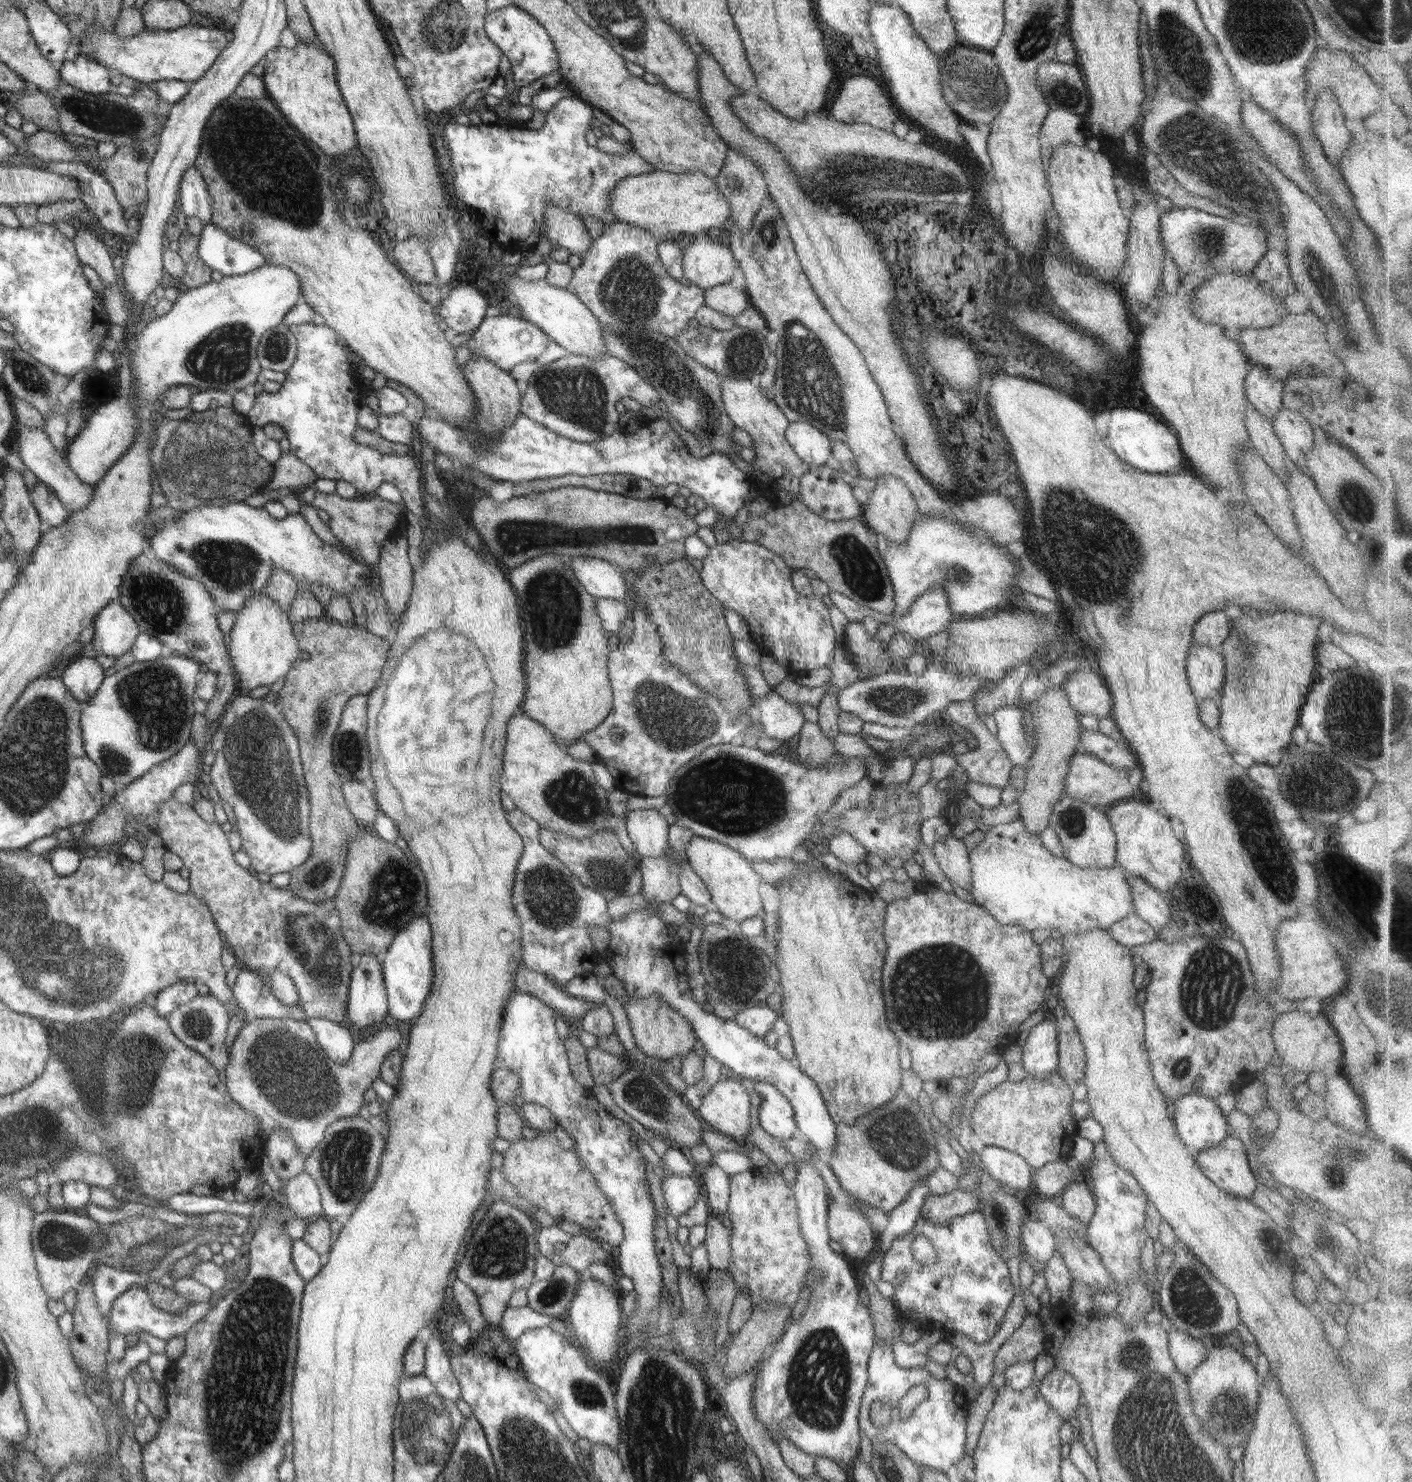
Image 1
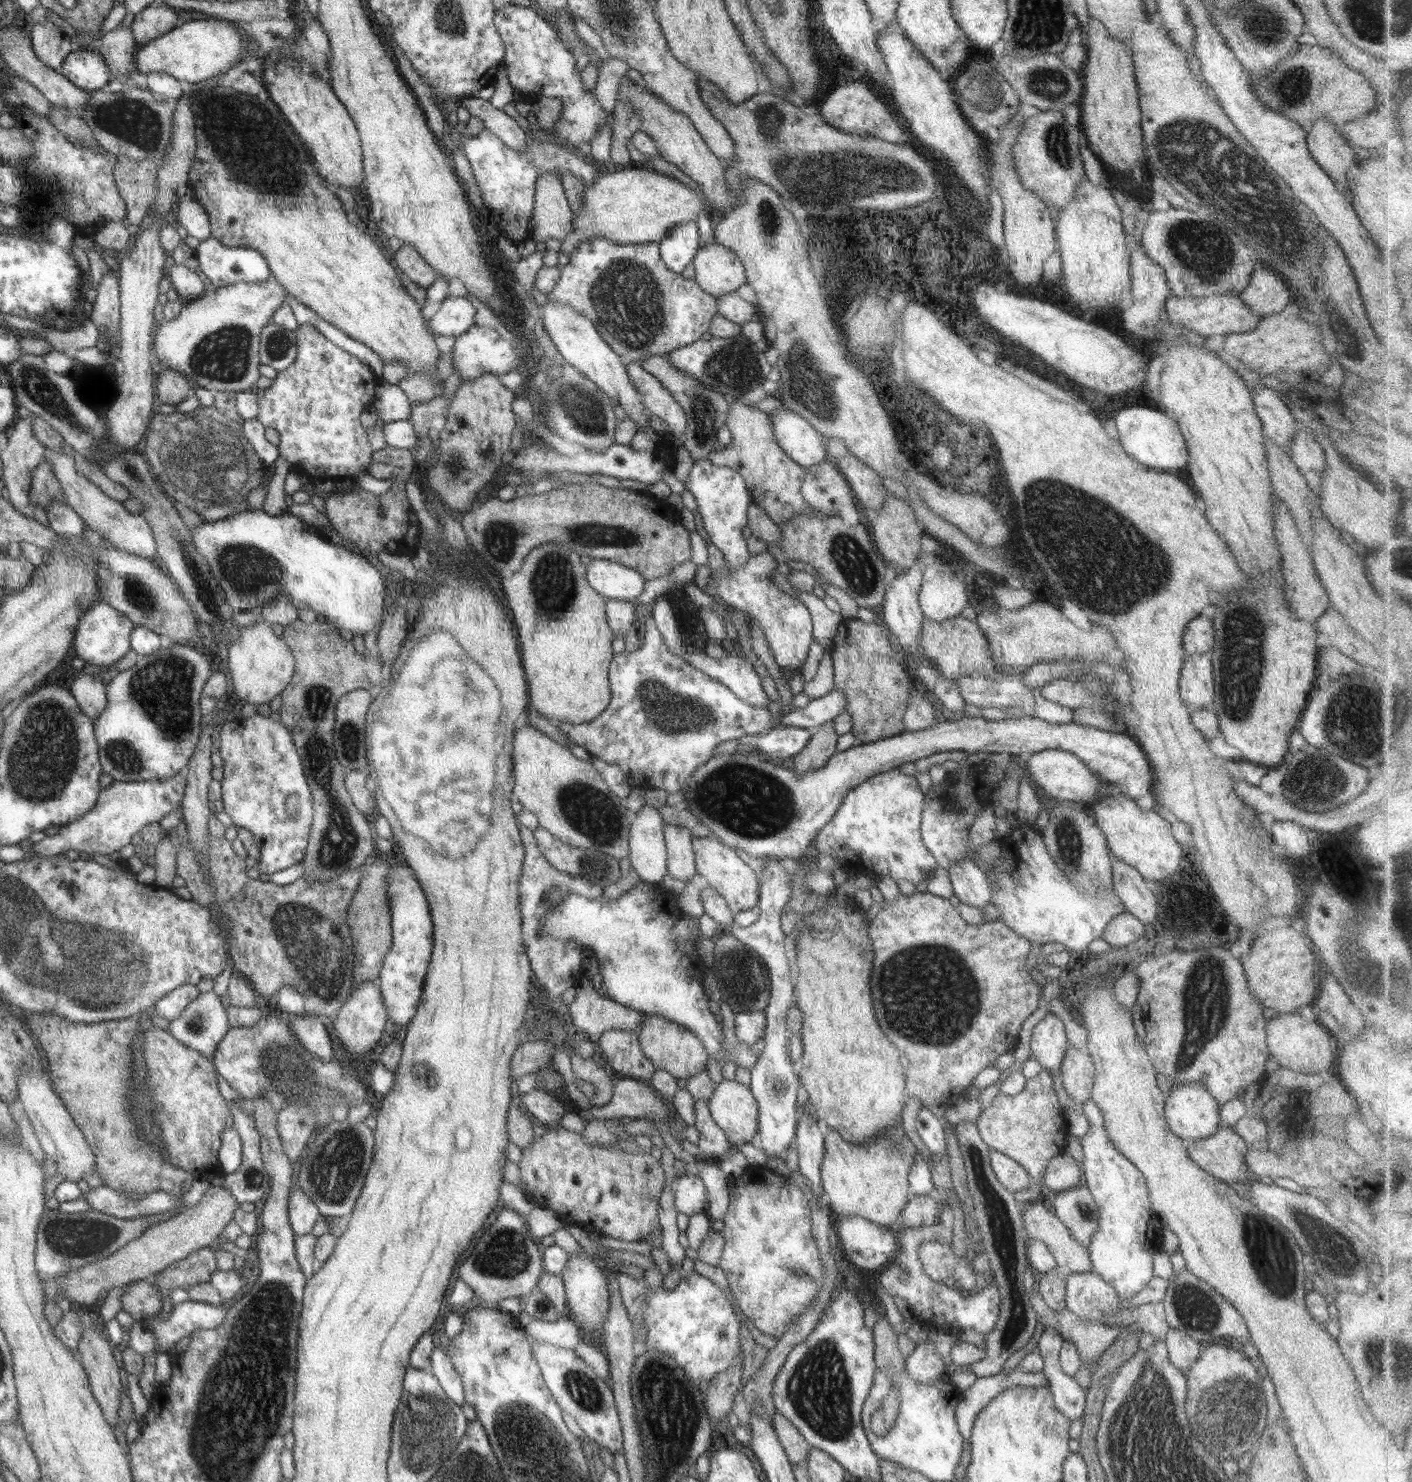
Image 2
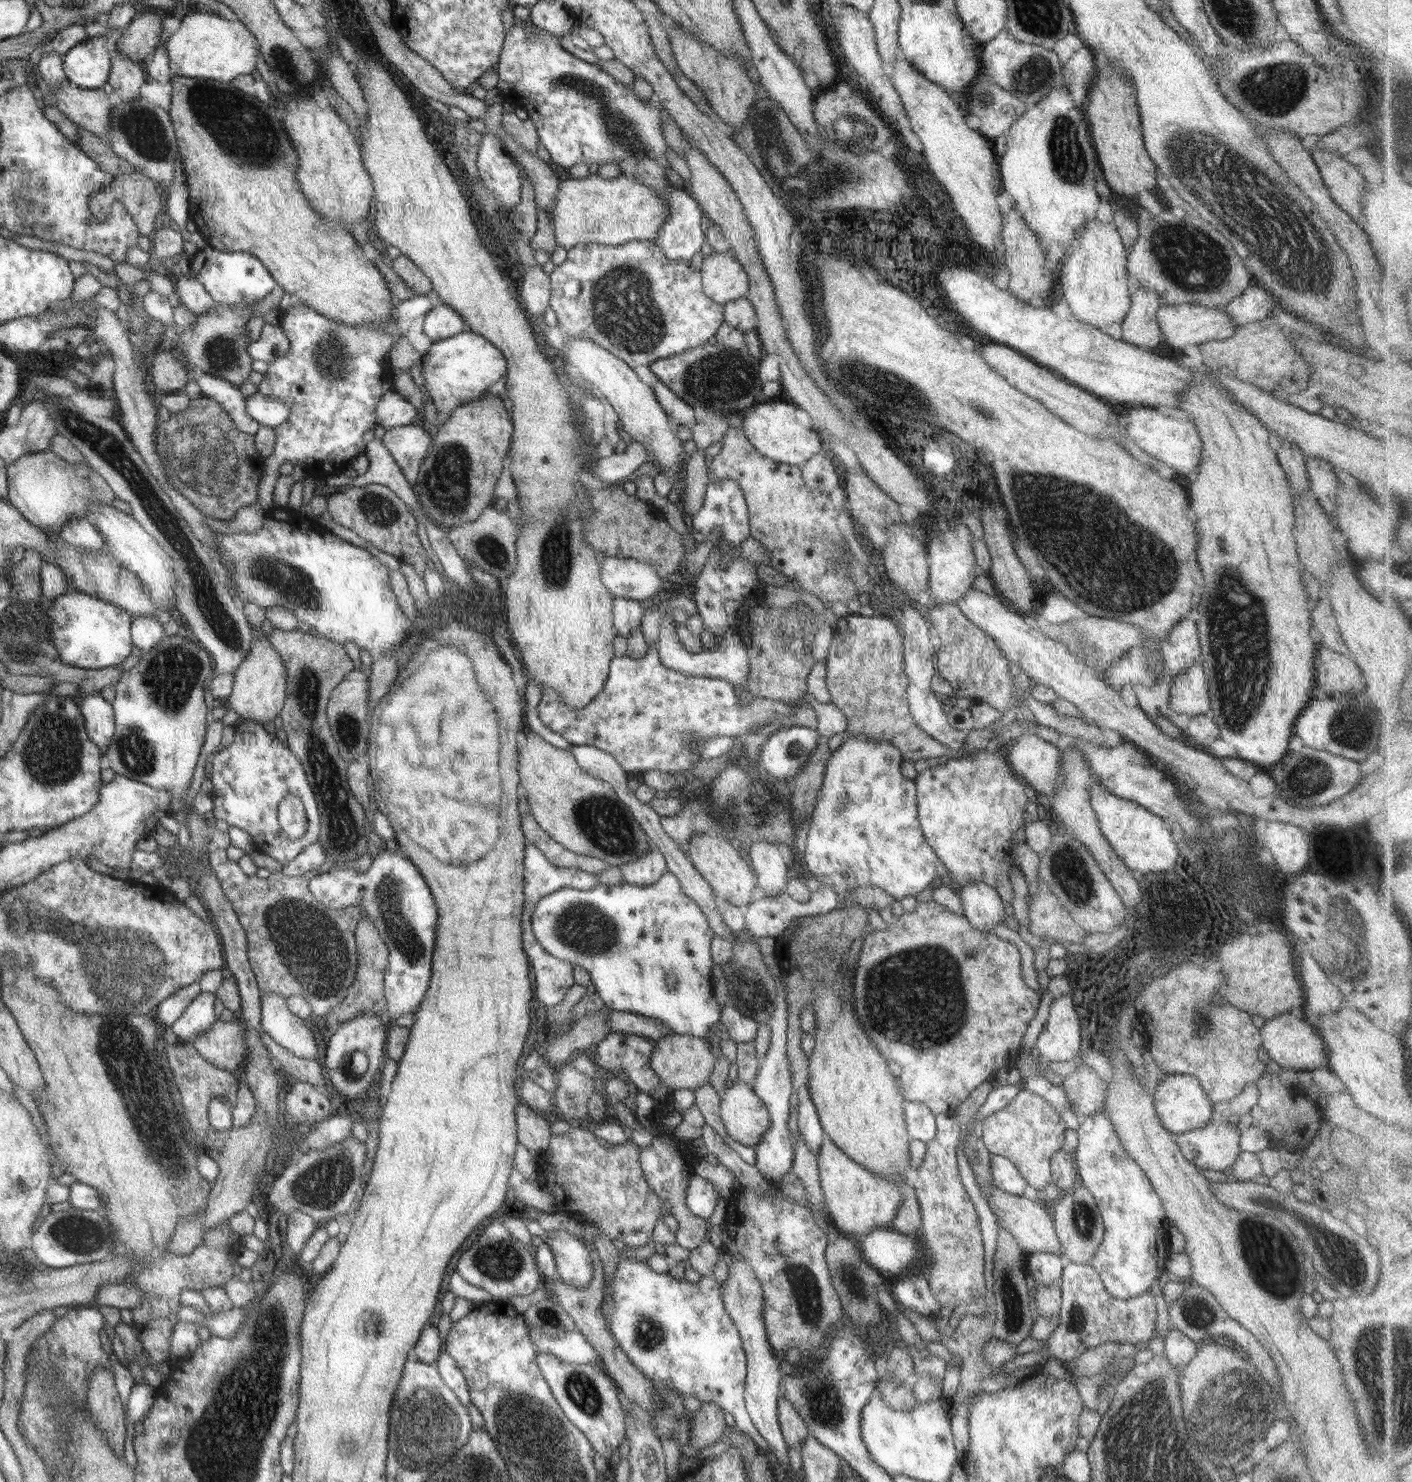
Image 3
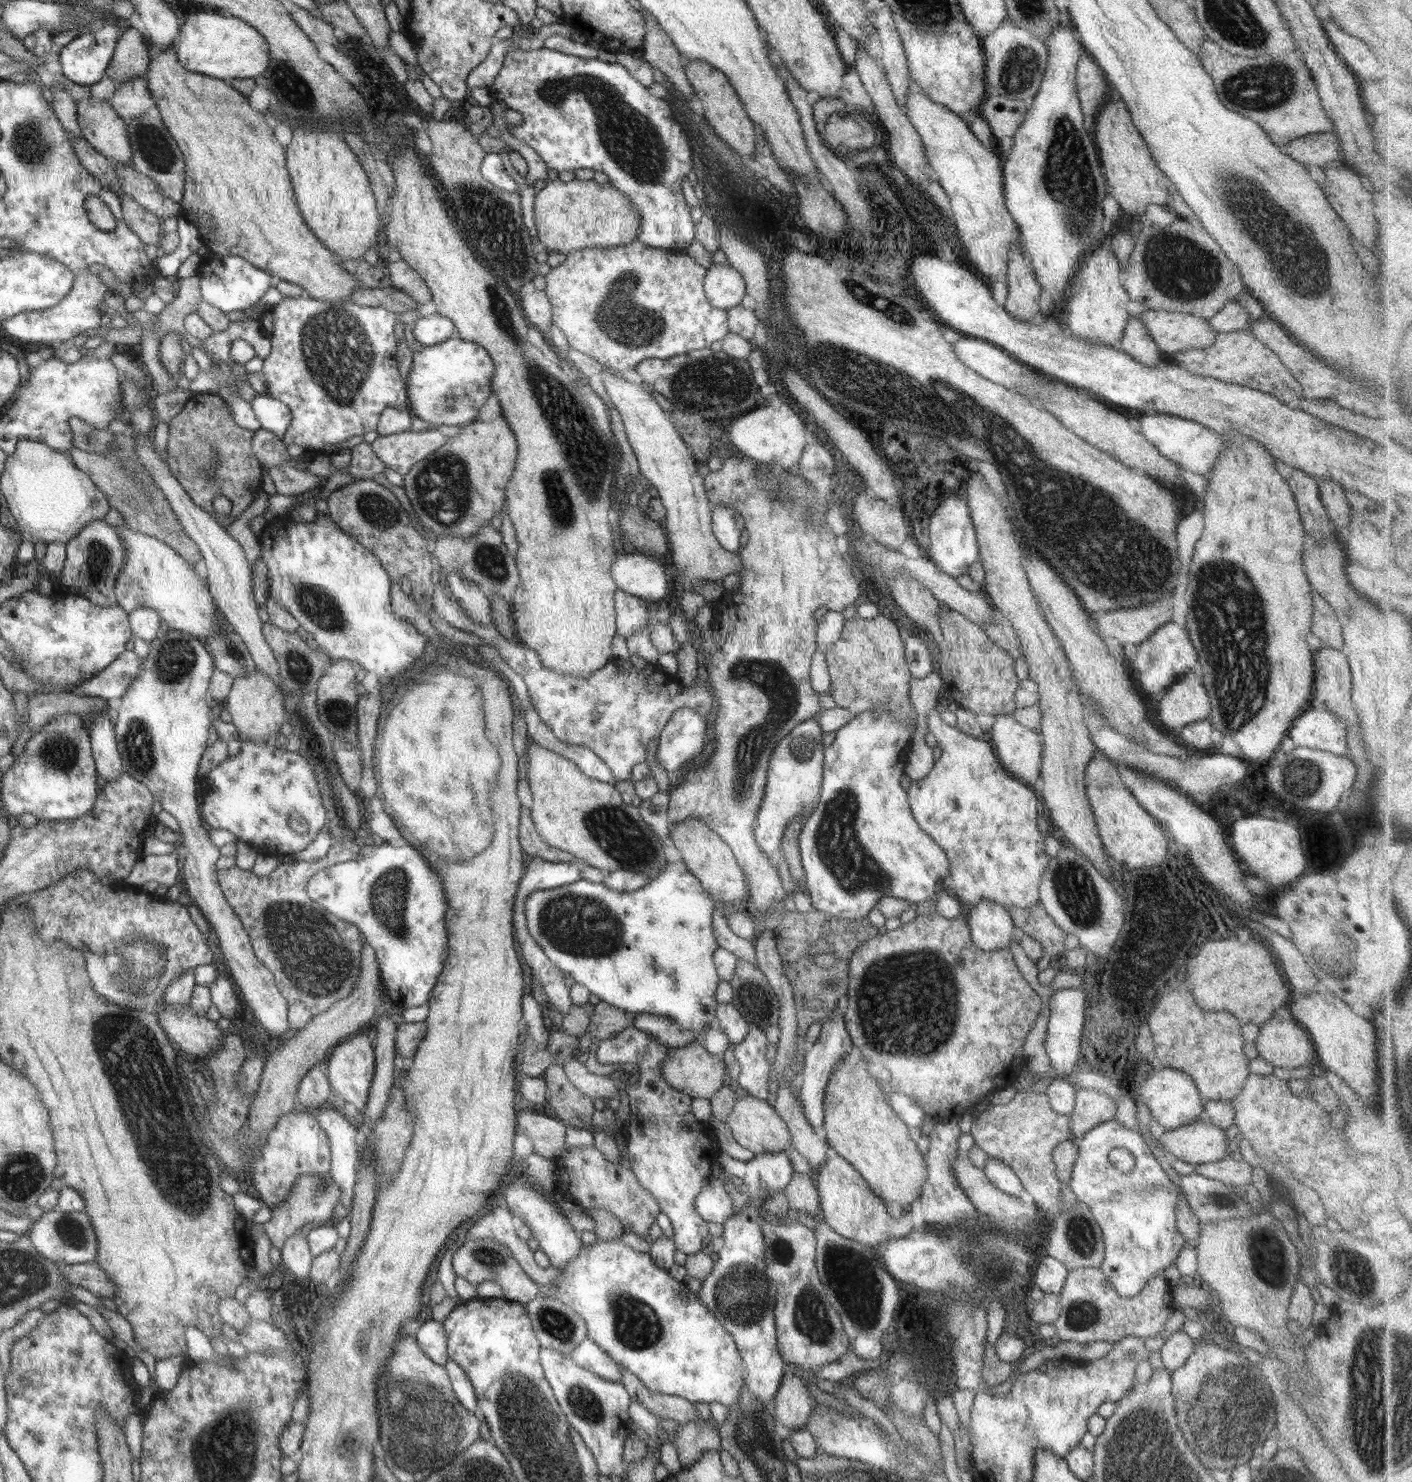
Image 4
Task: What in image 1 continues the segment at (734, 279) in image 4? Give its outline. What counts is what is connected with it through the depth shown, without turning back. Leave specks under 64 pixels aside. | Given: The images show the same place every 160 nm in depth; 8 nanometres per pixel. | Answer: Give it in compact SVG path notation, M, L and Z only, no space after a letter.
M707 232L687 238L683 248L683 269L690 285L707 288L730 283L738 261L724 241L716 242Z

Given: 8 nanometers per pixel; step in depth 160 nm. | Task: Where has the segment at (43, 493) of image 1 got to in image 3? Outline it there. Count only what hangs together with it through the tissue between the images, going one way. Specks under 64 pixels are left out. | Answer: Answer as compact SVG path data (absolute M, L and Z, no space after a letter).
M76 518L66 523L59 532L64 542L85 552L99 552L106 548L105 540L94 523L85 518Z

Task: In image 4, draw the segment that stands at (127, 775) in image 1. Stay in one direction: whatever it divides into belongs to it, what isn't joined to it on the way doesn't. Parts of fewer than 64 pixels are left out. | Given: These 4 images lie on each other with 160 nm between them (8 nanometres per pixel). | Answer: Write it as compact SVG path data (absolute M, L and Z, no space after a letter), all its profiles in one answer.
M169 629L160 630L160 634L151 642L151 652L143 659L141 673L128 687L122 697L122 703L118 710L118 721L115 725L115 735L118 738L119 753L123 755L125 771L135 775L140 782L145 783L155 795L155 800L160 802L162 808L177 819L180 826L180 846L183 846L188 855L184 858L182 866L182 878L188 894L192 898L209 926L216 943L225 956L227 966L232 974L232 980L240 989L244 1001L252 1009L255 1022L262 1029L266 1037L280 1036L285 1040L291 1033L289 1031L287 1014L290 1012L290 1004L286 996L282 995L276 983L275 975L264 966L256 956L251 938L247 934L242 920L235 914L234 908L227 902L223 894L222 886L218 886L219 878L216 878L216 860L220 858L220 850L210 841L208 832L204 830L205 822L198 816L198 802L196 802L196 778L198 778L198 762L206 750L206 740L210 738L210 706L206 700L206 692L209 689L210 679L213 677L215 658L202 644L191 634Z

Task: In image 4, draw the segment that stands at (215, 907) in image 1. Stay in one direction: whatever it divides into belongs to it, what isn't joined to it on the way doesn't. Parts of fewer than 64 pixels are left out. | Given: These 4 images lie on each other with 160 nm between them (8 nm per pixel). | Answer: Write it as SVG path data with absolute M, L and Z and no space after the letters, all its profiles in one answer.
M336 839L330 847L328 855L316 862L295 861L282 862L268 877L260 877L248 870L241 870L236 866L228 870L219 871L219 880L227 902L234 908L234 912L242 920L247 934L251 938L252 946L260 962L267 966L275 975L280 993L286 996L288 1003L302 1002L313 1016L322 1014L346 999L350 992L354 992L356 980L360 972L360 948L362 948L362 934L358 927L350 922L342 921L334 914L330 914L322 905L316 903L307 894L308 882L320 870L330 866L356 860L360 856L362 846L354 840Z

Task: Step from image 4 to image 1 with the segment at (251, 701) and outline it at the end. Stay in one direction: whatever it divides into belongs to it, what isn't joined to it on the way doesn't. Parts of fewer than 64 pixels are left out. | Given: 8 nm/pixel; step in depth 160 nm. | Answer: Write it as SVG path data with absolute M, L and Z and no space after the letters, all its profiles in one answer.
M265 592L255 594L239 611L231 629L228 653L235 669L239 692L248 693L258 686L271 686L288 676L299 658L299 639L288 621L288 612L280 608Z

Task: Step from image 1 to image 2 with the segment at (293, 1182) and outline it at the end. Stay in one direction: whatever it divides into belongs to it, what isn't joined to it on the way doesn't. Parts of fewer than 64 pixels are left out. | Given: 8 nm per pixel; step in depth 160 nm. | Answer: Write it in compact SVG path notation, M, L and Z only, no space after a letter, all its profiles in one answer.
M296 1186L290 1194L288 1206L290 1206L291 1227L298 1236L310 1234L314 1225L322 1219L319 1208L299 1186Z

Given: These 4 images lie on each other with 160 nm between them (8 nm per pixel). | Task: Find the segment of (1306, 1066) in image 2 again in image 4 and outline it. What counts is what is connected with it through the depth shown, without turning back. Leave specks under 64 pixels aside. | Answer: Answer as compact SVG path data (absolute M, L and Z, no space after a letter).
M1288 1007L1275 1010L1274 1016L1259 1025L1255 1040L1258 1056L1278 1068L1295 1069L1310 1065L1317 1052L1309 1032L1293 1020Z

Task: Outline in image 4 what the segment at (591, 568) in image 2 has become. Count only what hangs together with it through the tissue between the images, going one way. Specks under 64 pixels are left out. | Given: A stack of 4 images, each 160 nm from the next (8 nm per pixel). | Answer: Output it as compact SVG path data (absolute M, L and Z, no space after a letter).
M624 552L613 561L612 578L618 589L632 596L660 600L667 596L668 582L662 560L640 552Z

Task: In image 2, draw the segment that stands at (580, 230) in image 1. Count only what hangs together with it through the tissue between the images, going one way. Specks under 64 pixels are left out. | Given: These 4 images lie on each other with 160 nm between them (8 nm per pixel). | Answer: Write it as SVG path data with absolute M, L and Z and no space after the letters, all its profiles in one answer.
M554 171L539 174L534 193L533 238L563 241L573 231L573 212L568 205L560 175Z

